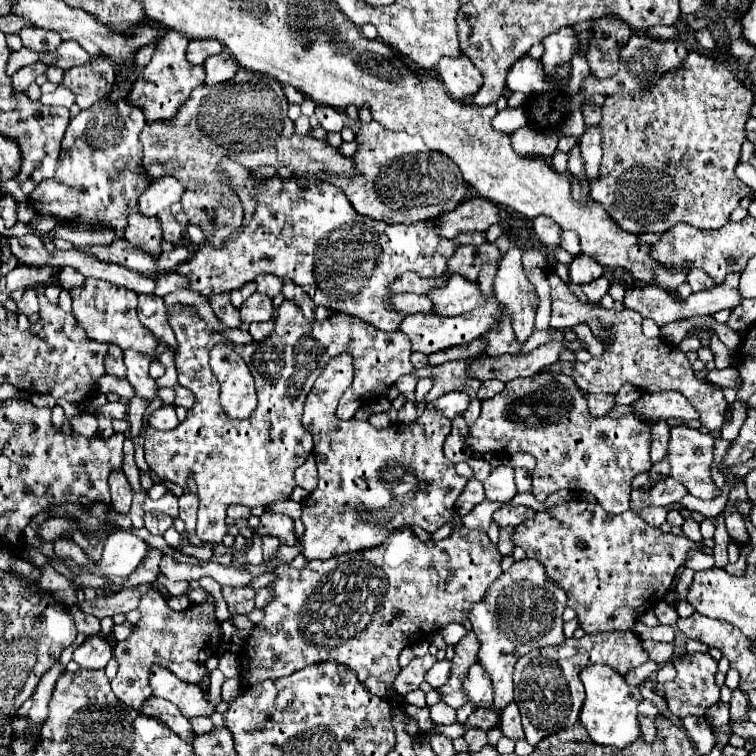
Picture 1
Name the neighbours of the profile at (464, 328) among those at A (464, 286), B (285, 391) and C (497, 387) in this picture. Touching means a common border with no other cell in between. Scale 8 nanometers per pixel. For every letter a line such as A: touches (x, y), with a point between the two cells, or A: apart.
A: touches (465, 312)
B: touches (408, 338)
C: apart

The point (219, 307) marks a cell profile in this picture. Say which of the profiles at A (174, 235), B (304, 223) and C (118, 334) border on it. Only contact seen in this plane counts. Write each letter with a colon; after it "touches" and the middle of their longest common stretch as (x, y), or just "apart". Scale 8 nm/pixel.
A: apart
B: touches (218, 293)
C: apart

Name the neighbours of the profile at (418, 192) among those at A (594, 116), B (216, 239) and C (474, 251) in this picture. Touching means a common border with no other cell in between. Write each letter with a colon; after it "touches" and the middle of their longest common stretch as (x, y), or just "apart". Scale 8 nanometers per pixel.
A: apart
B: touches (344, 175)
C: apart

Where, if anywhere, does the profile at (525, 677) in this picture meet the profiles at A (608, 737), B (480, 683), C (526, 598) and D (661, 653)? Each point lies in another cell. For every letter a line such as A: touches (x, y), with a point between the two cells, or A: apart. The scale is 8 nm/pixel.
A: touches (583, 684)
B: apart
C: touches (523, 656)
D: touches (645, 650)

